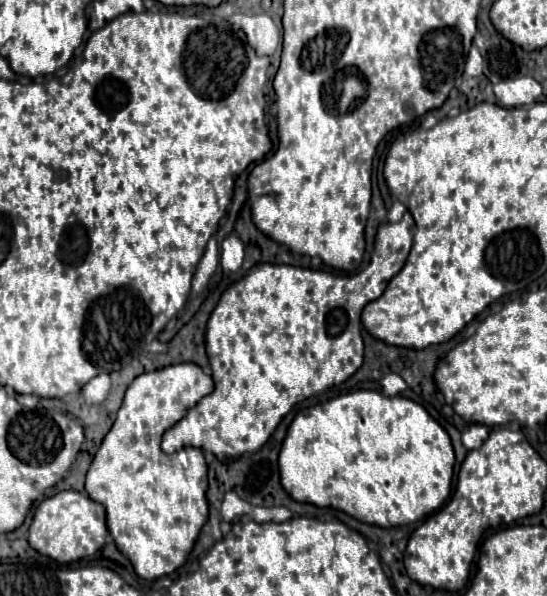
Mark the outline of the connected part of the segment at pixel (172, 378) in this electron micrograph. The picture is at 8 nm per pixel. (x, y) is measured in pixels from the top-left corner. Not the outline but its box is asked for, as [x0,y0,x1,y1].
[85,363,213,579]

